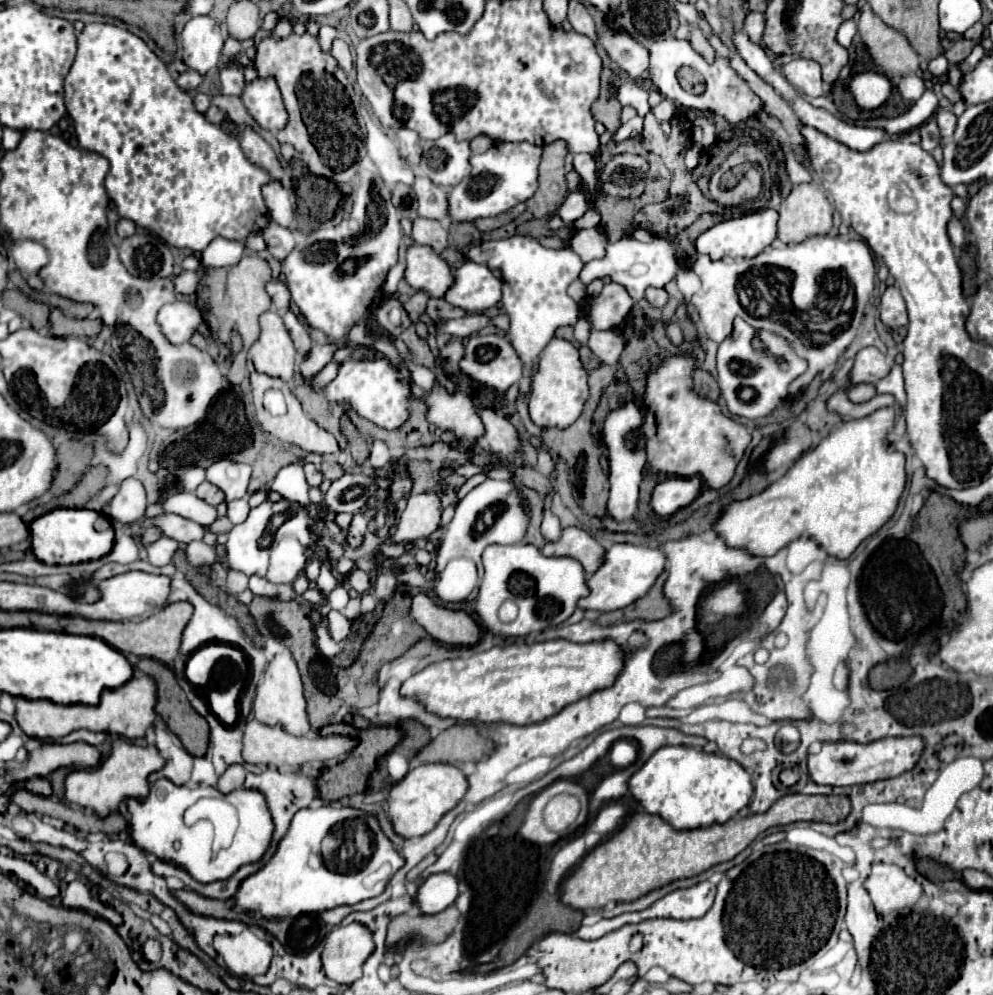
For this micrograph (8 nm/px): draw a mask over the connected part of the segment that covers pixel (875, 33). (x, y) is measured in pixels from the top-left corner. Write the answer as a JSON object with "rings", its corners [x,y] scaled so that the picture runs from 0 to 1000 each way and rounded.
{"rings":[[[875,7],[867,9],[863,29],[869,45],[883,65],[883,71],[895,81],[903,83],[911,75],[919,75],[925,69],[927,59],[915,41],[901,29],[893,27]]]}

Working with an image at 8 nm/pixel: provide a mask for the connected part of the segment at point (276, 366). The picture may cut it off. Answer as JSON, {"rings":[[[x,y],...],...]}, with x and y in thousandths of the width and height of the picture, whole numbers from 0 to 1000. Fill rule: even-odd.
{"rings":[[[269,313],[261,319],[263,337],[251,351],[251,361],[261,375],[281,379],[287,385],[295,383],[299,353],[279,313]]]}

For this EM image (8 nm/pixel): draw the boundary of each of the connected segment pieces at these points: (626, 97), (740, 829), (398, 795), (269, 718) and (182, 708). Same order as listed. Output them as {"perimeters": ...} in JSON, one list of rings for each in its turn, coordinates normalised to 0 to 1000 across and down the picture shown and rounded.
{"perimeters":[[[[627,83],[619,89],[619,97],[623,99],[623,104],[635,106],[641,110],[641,114],[648,118],[654,114],[654,104],[652,104],[652,91],[648,91],[646,87],[641,87],[641,83]]],[[[791,799],[782,803],[774,815],[754,819],[744,825],[720,827],[704,833],[678,833],[664,819],[641,815],[633,821],[627,833],[615,843],[603,847],[585,869],[567,885],[565,906],[583,916],[607,914],[613,906],[639,906],[658,893],[666,893],[676,885],[700,881],[718,869],[742,861],[764,837],[780,829],[795,829],[801,825],[849,825],[857,815],[857,807],[847,799]]],[[[430,767],[414,773],[404,785],[396,787],[390,793],[390,821],[400,839],[406,843],[422,841],[438,831],[438,827],[454,815],[464,801],[470,797],[470,783],[468,779],[450,767]]],[[[279,656],[275,664],[265,674],[265,682],[259,688],[257,703],[255,703],[255,715],[257,723],[267,729],[283,729],[293,739],[309,739],[311,737],[311,725],[307,717],[307,701],[305,701],[305,688],[299,674],[299,666],[293,660],[293,656]]],[[[144,660],[144,662],[138,664],[138,672],[144,674],[144,676],[148,676],[148,678],[158,686],[158,709],[156,709],[158,719],[160,719],[160,721],[166,725],[166,729],[182,743],[182,747],[186,749],[186,753],[188,753],[192,759],[200,759],[200,761],[206,759],[206,753],[208,753],[208,747],[210,747],[210,729],[208,729],[208,725],[190,709],[190,705],[188,705],[184,692],[182,692],[182,690],[178,688],[178,684],[176,684],[174,674],[172,674],[168,668],[164,668],[164,666],[156,664],[156,662],[148,662],[148,660]]]]}

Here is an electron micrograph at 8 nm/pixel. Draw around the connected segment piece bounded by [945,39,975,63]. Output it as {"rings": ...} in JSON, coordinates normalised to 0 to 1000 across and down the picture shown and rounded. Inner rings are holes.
{"rings":[[[970,39],[970,41],[966,41],[964,45],[960,45],[960,49],[952,53],[952,57],[956,59],[956,63],[964,63],[964,61],[972,59],[972,57],[978,53],[978,49],[980,49],[980,47],[982,47],[982,41]]]}

